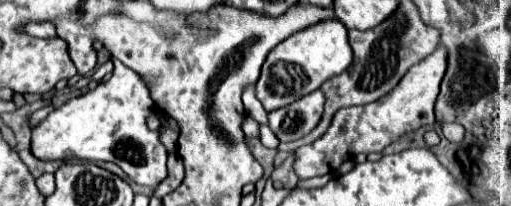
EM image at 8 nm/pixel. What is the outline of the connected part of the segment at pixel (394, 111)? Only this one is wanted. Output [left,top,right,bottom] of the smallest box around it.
[295,46,447,178]

